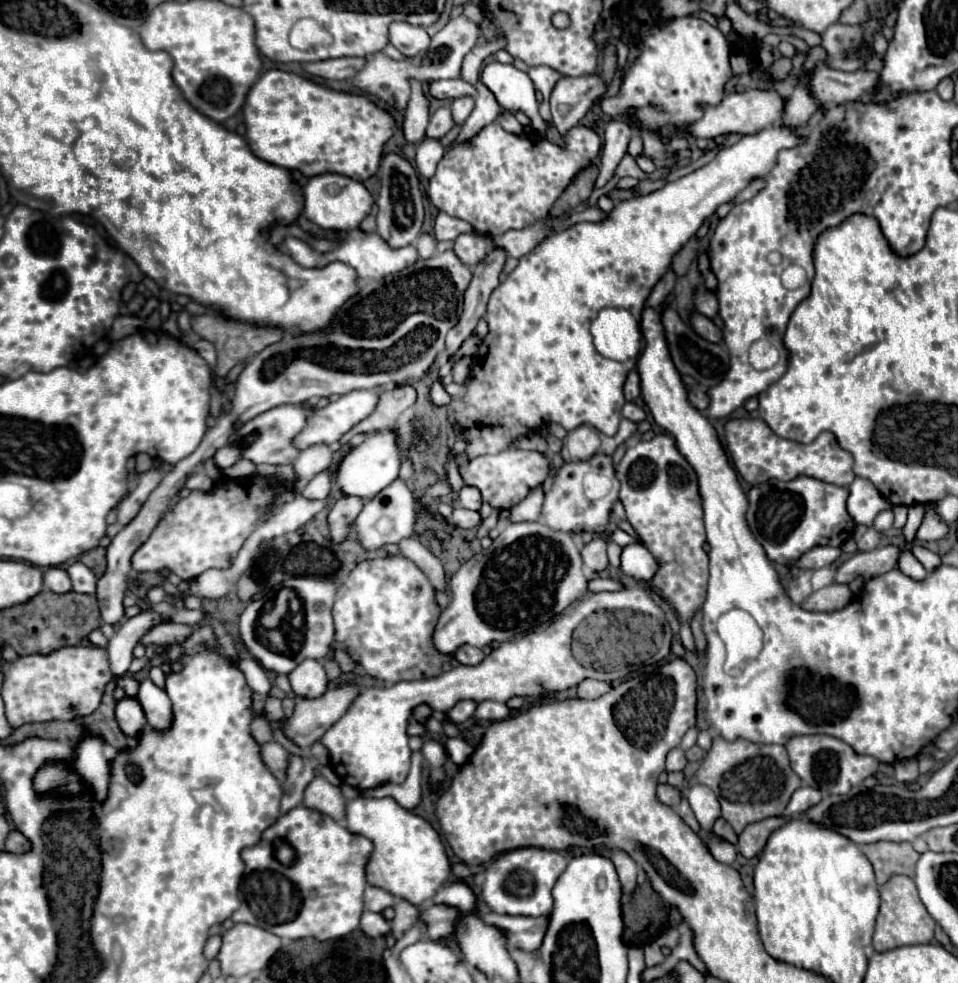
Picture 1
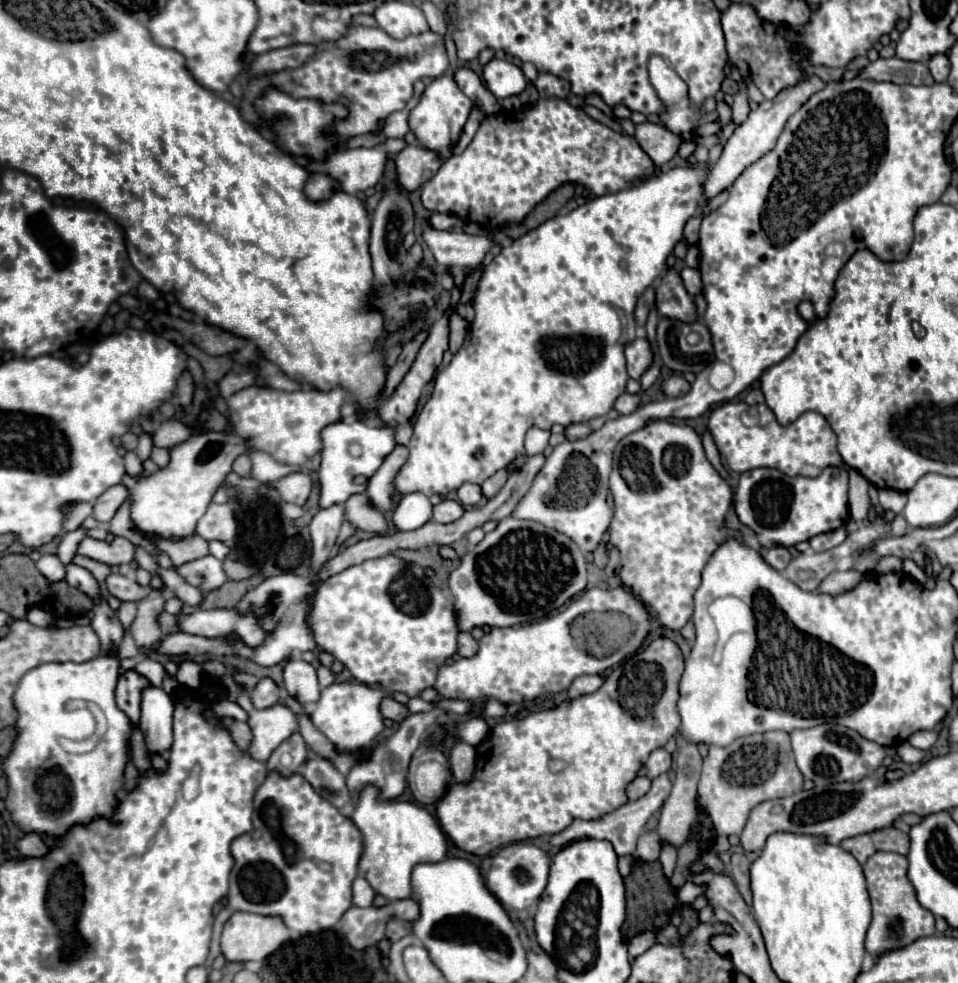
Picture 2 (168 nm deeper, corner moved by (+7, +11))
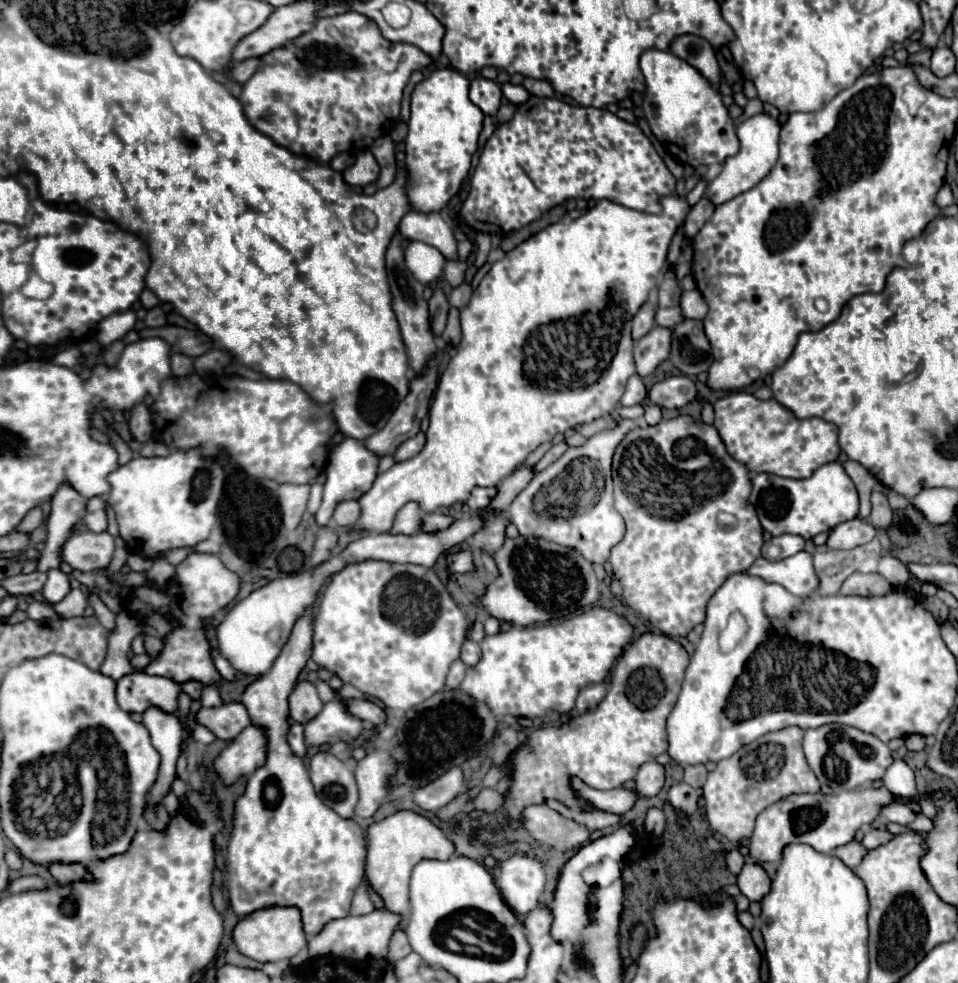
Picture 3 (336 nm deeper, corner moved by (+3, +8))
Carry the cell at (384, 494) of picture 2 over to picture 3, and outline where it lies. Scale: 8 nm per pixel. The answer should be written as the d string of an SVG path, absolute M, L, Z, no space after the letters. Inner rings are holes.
M418 432L414 438L410 438L410 440L406 440L404 444L400 444L398 450L396 450L396 454L394 454L396 462L402 462L402 460L408 460L408 458L416 456L416 454L424 448L424 442L426 442L424 432Z

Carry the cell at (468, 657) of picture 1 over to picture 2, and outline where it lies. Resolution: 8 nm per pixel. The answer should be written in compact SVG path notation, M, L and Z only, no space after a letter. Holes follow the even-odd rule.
M460 633L458 635L458 653L462 657L472 657L478 651L478 643L470 633Z

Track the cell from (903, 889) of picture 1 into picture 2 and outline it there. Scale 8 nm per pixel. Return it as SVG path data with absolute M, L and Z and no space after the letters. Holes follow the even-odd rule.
M880 851L864 863L864 875L872 901L872 923L866 933L866 949L874 959L884 951L900 949L904 945L910 945L918 937L928 937L934 933L934 915L918 903L906 871L908 861L898 853Z

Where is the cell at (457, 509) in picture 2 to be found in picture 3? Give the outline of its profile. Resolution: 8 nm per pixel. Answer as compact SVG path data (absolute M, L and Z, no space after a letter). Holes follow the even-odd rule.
M424 514L422 516L422 532L440 532L440 530L446 530L454 520L450 516L444 516L444 514Z

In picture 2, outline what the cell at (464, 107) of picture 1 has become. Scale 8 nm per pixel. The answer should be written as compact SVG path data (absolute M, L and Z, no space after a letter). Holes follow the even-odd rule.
M446 73L438 79L434 79L424 89L420 103L410 113L410 129L416 133L416 139L422 147L436 149L436 151L440 151L442 159L448 159L452 155L450 147L460 137L470 109L472 109L472 101L458 89L458 85L452 79L452 73Z

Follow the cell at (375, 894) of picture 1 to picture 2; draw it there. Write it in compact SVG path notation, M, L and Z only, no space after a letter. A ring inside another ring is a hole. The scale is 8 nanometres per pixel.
M364 877L354 879L352 891L354 891L354 905L358 905L358 907L370 907L372 905L376 893L374 893L374 889L370 887L370 883Z

